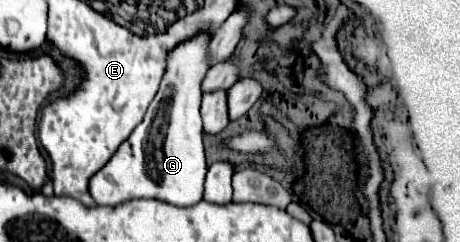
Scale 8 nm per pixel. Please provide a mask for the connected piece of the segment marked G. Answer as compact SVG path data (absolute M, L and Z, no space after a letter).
M198 31L168 51L166 73L144 121L120 145L112 161L92 177L90 193L100 205L120 205L132 199L160 199L172 205L196 205L204 197L206 155L202 141L202 81L210 71L212 33Z

